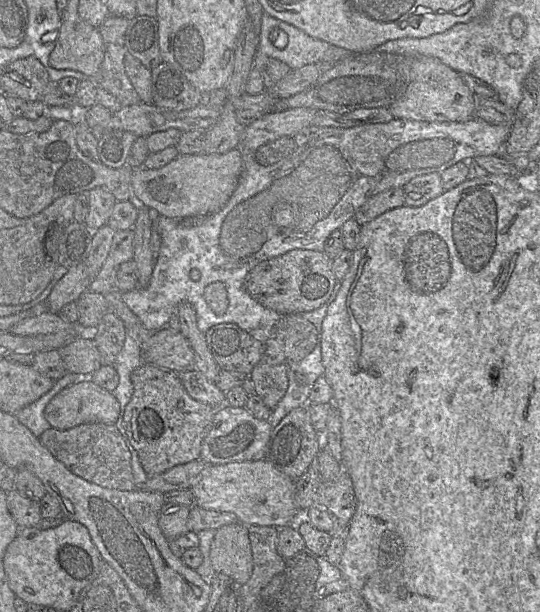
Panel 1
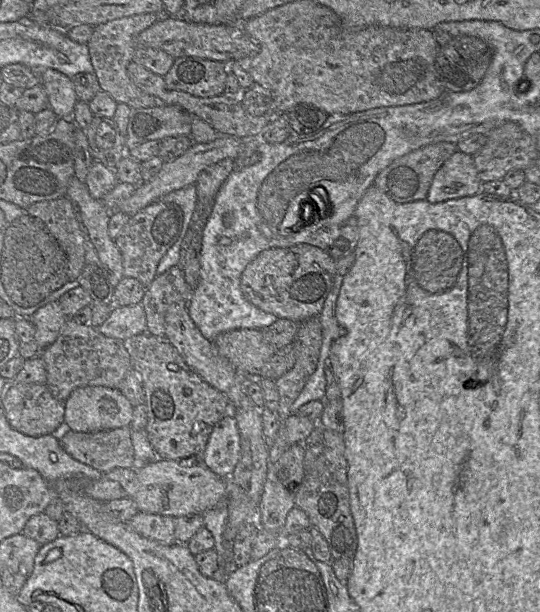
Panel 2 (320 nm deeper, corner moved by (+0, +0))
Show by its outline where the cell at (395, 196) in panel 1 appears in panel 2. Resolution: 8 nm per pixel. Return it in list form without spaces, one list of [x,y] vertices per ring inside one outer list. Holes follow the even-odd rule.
[[[437,142],[423,146],[394,160],[375,177],[372,185],[397,203],[424,200],[434,175],[457,150],[457,145],[450,142]]]

